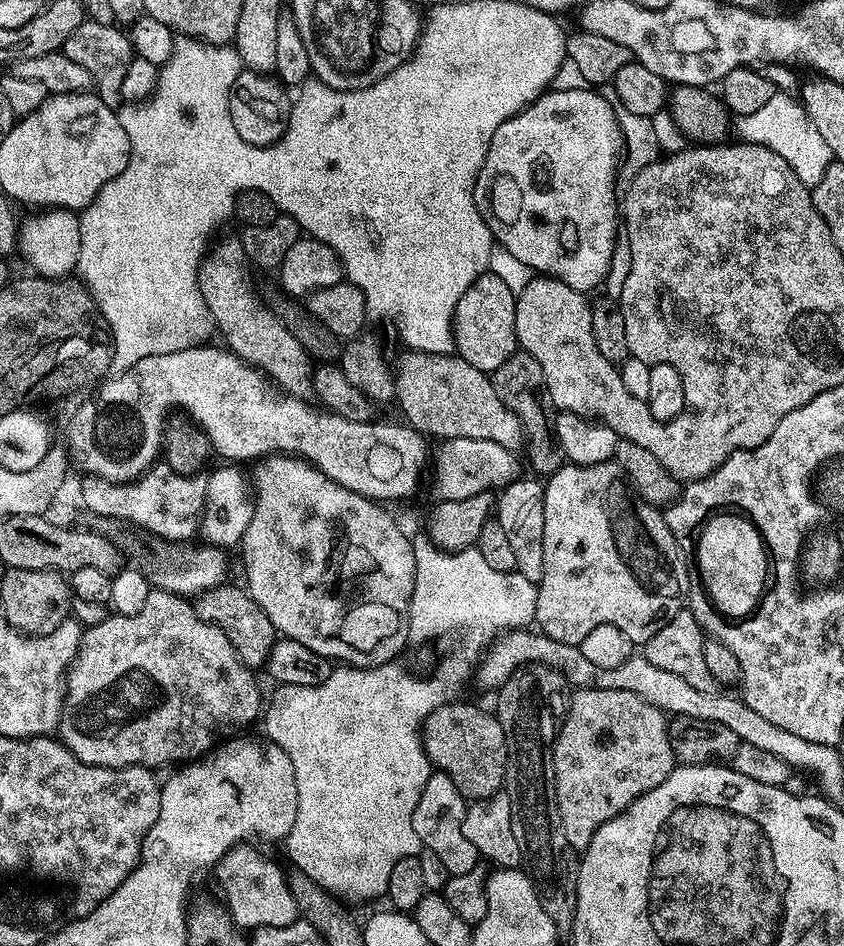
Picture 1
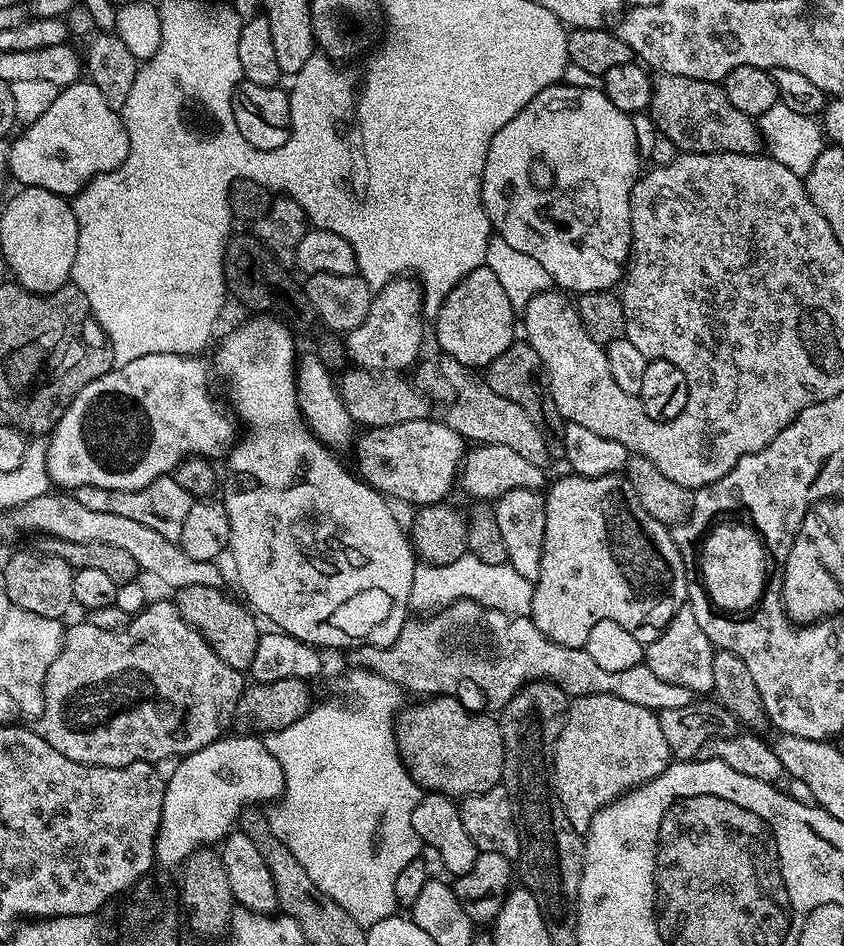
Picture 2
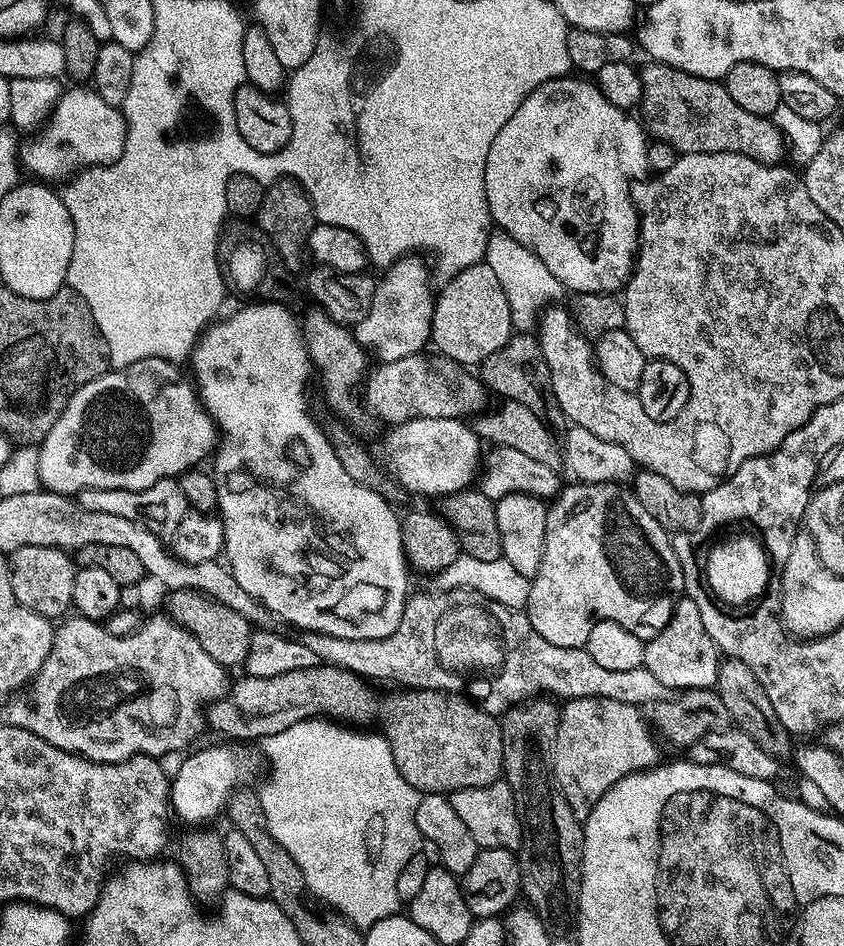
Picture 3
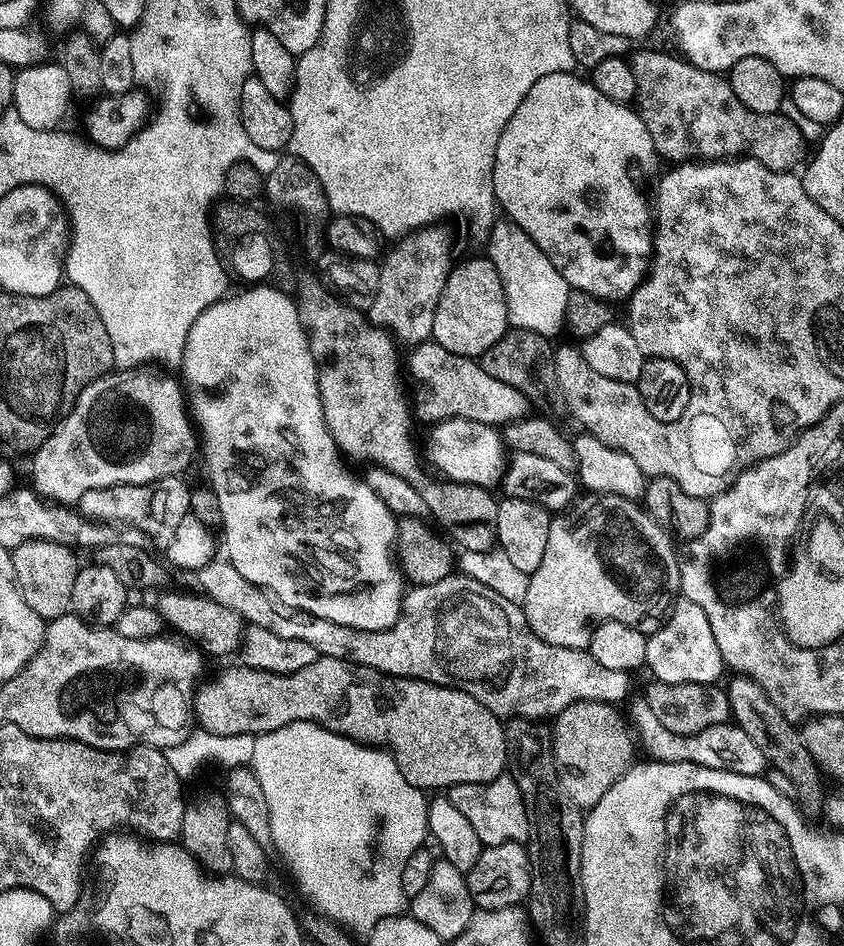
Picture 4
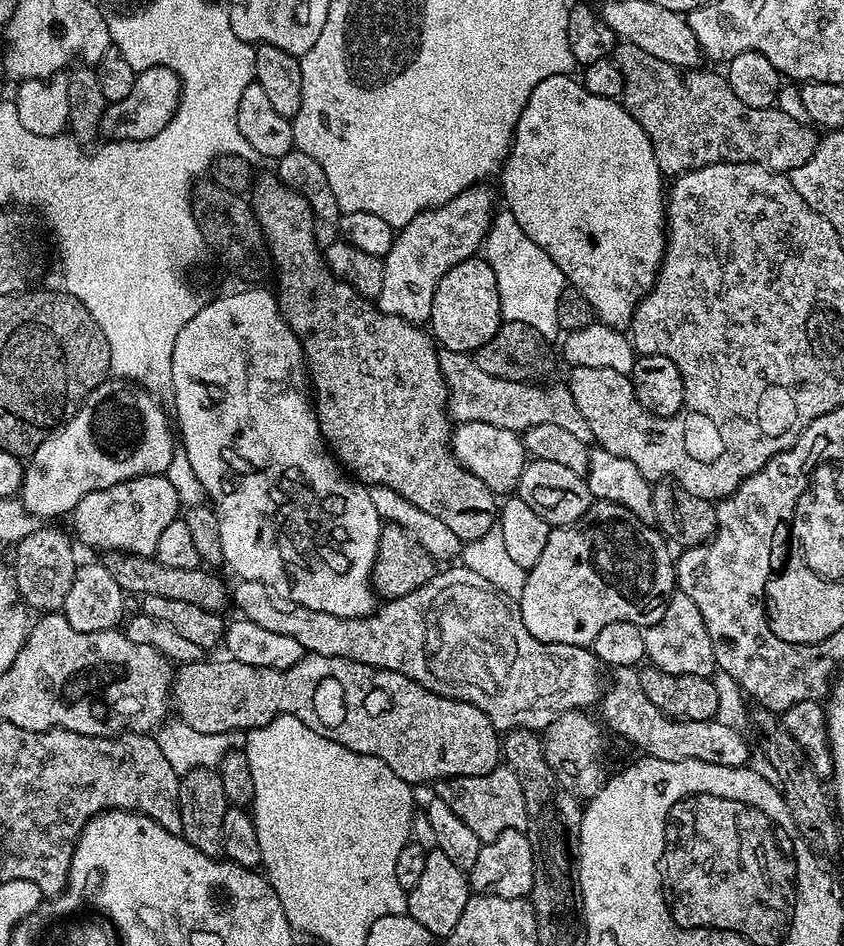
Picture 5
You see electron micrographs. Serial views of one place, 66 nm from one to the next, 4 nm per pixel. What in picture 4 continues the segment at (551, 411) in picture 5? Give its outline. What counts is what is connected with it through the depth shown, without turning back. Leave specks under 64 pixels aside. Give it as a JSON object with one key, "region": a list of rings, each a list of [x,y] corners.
{"region":[[[433,340],[415,345],[411,352],[406,366],[407,369],[409,366],[413,376],[428,392],[424,400],[424,412],[431,422],[462,417],[500,428],[525,419],[529,415],[529,397],[514,387],[499,382],[498,378],[486,374],[479,361],[473,357],[450,354]]]}

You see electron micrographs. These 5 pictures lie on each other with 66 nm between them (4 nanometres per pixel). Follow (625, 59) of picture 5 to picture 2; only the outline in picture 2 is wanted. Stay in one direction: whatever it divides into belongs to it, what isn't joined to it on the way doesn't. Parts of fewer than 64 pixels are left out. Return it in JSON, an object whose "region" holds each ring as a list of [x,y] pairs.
{"region":[[[660,72],[652,81],[652,100],[648,112],[658,129],[679,151],[696,153],[742,153],[757,155],[764,140],[751,117],[742,114],[726,98],[723,87],[715,81],[686,78]]]}

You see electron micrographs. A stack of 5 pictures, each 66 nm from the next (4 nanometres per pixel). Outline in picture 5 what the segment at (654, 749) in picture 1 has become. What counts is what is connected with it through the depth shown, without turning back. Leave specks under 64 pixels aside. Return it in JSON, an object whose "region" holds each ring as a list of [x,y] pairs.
{"region":[[[584,710],[575,712],[563,712],[543,729],[544,757],[554,770],[558,782],[570,795],[577,798],[590,798],[598,794],[598,790],[604,784],[606,771],[604,772],[604,736],[600,733],[601,725],[588,717]]]}

